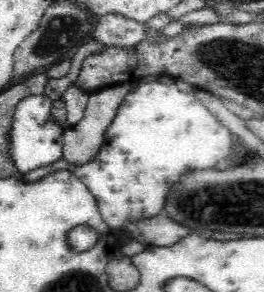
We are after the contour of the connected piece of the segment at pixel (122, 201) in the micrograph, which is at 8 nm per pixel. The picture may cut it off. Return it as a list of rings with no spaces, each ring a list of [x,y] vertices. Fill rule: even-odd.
[[[157,80],[136,87],[125,97],[114,117],[113,124],[106,132],[104,143],[90,162],[86,162],[82,166],[74,166],[60,158],[54,164],[40,166],[40,168],[21,176],[24,183],[31,183],[58,170],[70,171],[88,187],[89,192],[96,200],[102,219],[110,227],[114,236],[120,234],[120,229],[123,229],[128,221],[147,219],[162,214],[163,208],[166,206],[166,194],[170,192],[171,186],[174,184],[172,182],[166,186],[166,180],[174,180],[174,176],[178,176],[178,172],[182,172],[182,168],[209,169],[214,167],[218,161],[231,155],[231,132],[217,120],[212,112],[204,107],[204,104],[200,103],[194,94],[182,92],[176,84],[160,84]]]

